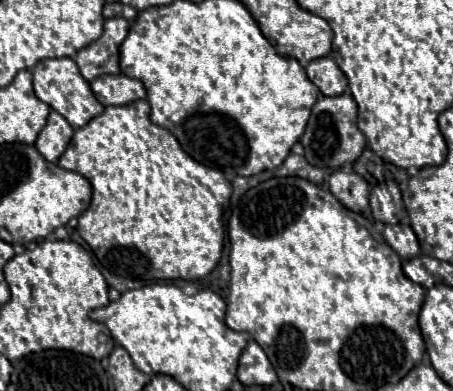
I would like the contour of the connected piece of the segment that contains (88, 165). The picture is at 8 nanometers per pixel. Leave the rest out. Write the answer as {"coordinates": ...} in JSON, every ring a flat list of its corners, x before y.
{"coordinates":[[149,102,109,106,87,126,79,128,59,158,59,166,79,172,93,186,93,200,79,216,79,234,91,246,97,260,121,278,149,280,197,280,209,274,223,252,223,214,231,198,231,182,221,170,207,168,183,152,177,138,149,120]]}

